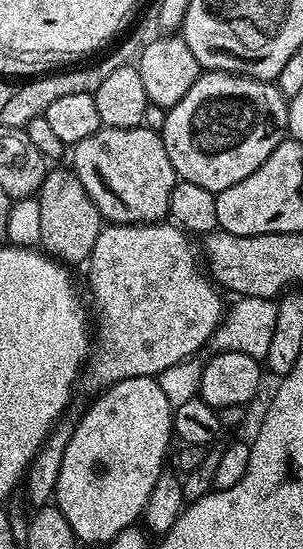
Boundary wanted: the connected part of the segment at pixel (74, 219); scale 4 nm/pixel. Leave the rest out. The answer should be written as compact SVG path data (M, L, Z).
M50 168L35 198L39 201L40 248L66 265L84 264L105 225L105 220L99 213L98 206L87 196L86 189L72 168Z

